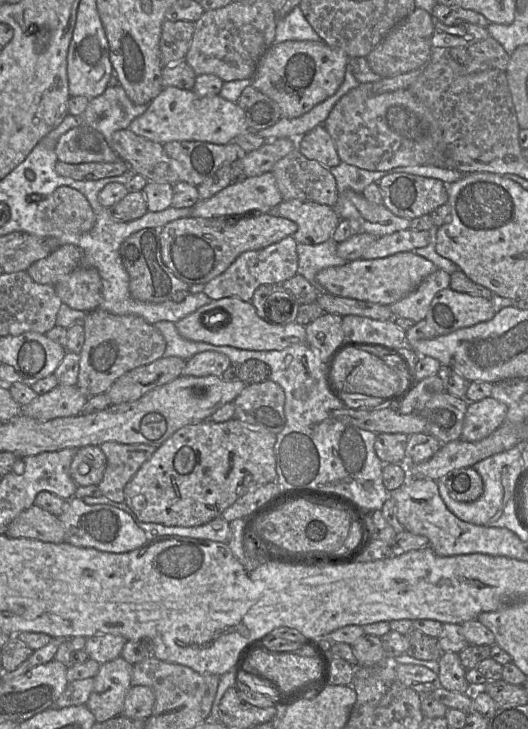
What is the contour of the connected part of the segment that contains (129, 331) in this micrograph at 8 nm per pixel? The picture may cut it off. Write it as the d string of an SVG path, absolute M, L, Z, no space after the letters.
M102 308L88 312L84 321L85 342L80 353L77 386L88 396L106 393L125 373L164 356L166 341L159 330L134 315L116 315Z

